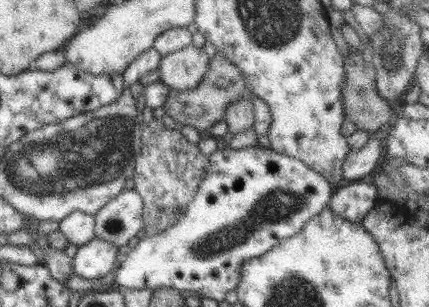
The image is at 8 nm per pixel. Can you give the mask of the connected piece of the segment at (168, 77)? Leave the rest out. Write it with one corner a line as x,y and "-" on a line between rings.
191,44
162,56
158,66
160,80
169,89
195,89
205,77
210,63
205,50

